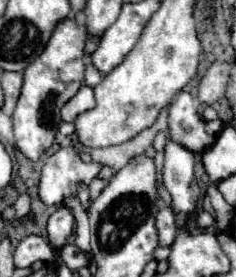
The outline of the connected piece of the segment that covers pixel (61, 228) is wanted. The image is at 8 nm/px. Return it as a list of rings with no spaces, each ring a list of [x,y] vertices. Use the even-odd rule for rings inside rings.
[[[60,206],[48,220],[48,236],[54,248],[66,244],[66,238],[72,234],[74,228],[74,214],[68,206]]]

